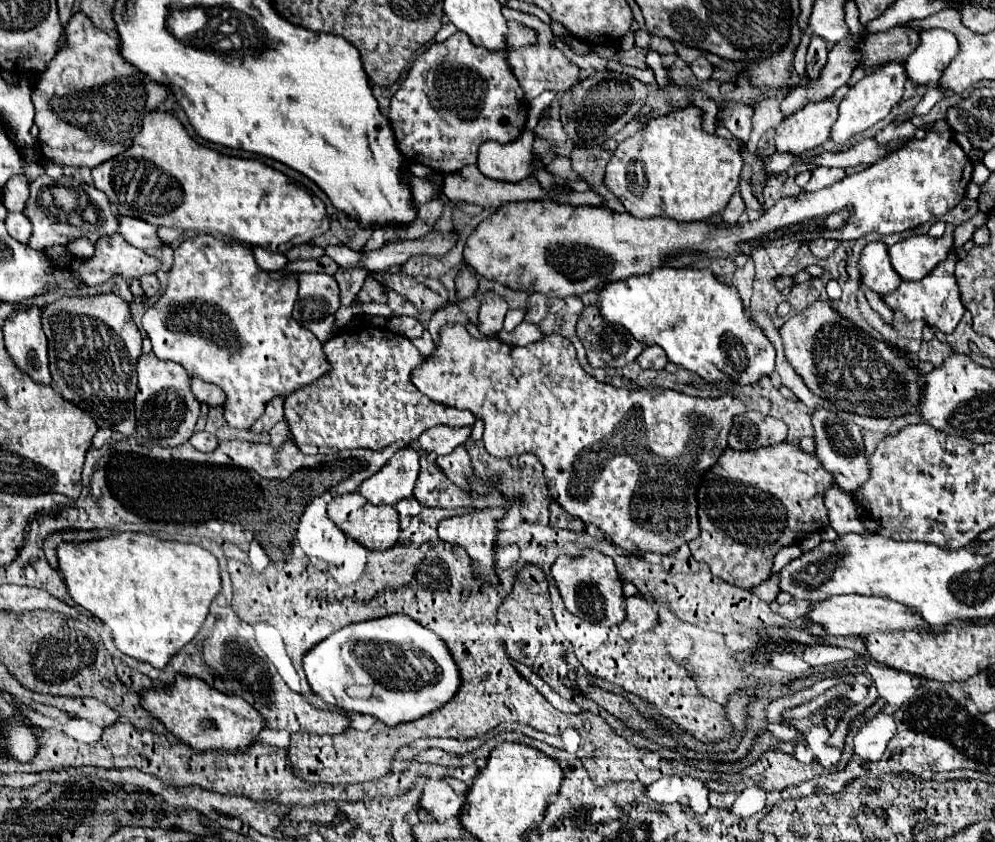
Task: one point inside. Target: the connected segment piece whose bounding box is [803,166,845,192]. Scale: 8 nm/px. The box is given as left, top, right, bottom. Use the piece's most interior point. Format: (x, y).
(822, 177)

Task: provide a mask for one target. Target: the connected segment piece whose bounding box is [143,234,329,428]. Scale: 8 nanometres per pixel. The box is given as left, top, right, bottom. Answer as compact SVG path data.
M199 234L193 238L187 238L185 242L181 242L174 250L174 263L170 273L169 281L163 294L158 300L145 312L143 316L143 328L147 332L147 336L153 342L153 352L157 358L161 360L173 360L177 364L181 364L189 376L201 378L205 382L213 382L217 386L221 386L227 392L227 404L225 404L225 418L229 422L229 426L233 428L245 428L251 426L265 410L265 404L275 398L275 396L287 396L307 384L311 384L313 380L321 378L327 370L329 364L325 362L325 354L321 350L321 342L317 342L317 338L313 338L313 334L309 334L309 330L305 330L301 324L297 324L297 320L293 318L293 304L297 300L297 282L293 276L285 276L283 282L281 280L271 280L267 272L263 272L255 260L253 260L253 252L249 246L243 246L241 242L227 242L227 240L219 240L211 234Z

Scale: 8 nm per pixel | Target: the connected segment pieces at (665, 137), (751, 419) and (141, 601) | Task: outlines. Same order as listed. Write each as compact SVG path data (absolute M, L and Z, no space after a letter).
M689 106L665 116L649 118L645 126L631 138L623 140L611 162L607 164L605 184L613 190L613 194L623 202L629 214L635 218L673 218L675 222L693 222L705 220L717 212L721 212L741 180L741 142L739 140L725 140L717 134L707 134L703 130L703 110L697 106Z
M743 412L733 418L729 446L735 450L753 450L785 442L785 436L787 426L781 420L763 416L761 412Z
M121 532L89 542L61 542L57 546L57 560L75 604L89 610L113 630L115 646L123 654L149 662L155 668L163 668L199 632L211 600L221 590L217 558L211 552L197 544L169 542L143 532Z

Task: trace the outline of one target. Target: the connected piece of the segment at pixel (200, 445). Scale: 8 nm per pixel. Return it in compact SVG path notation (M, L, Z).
M195 432L189 440L199 452L213 452L217 448L217 438L209 432Z

